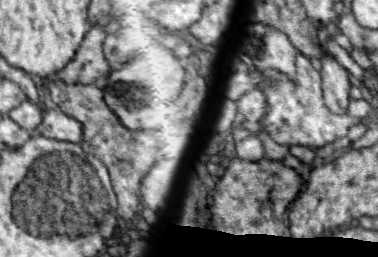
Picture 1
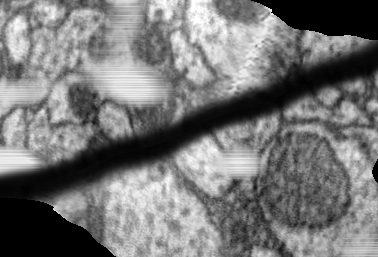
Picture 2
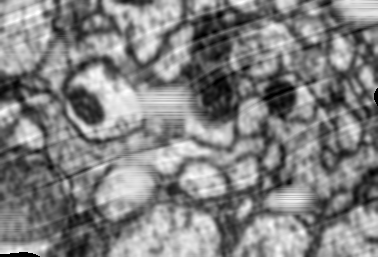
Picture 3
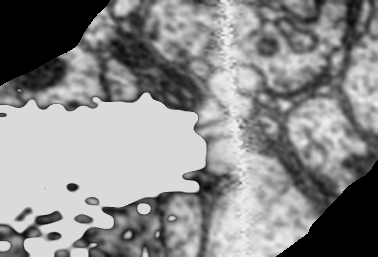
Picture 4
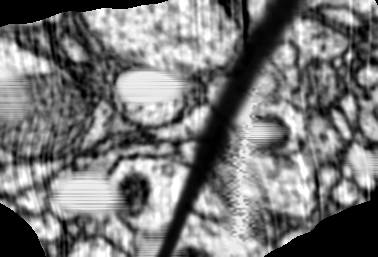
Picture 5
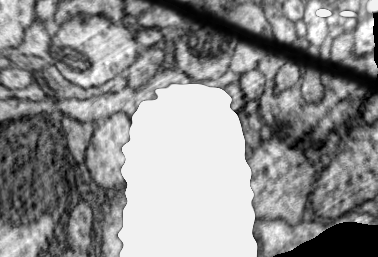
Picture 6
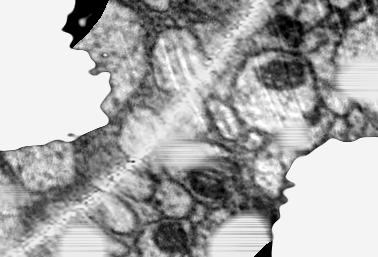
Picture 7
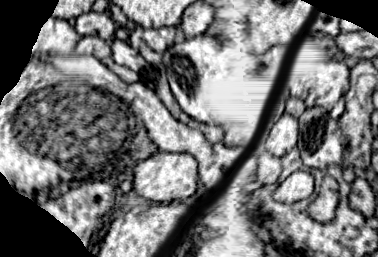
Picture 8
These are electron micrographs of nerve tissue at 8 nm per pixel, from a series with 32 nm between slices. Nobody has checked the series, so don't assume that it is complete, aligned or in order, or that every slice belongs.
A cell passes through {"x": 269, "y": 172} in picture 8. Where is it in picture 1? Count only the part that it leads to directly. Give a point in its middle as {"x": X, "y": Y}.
{"x": 252, "y": 104}

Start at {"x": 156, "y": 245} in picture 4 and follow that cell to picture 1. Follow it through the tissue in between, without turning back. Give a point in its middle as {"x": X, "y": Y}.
{"x": 127, "y": 153}

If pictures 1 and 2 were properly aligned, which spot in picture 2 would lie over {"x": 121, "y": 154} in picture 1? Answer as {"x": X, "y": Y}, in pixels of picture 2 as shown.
{"x": 242, "y": 132}

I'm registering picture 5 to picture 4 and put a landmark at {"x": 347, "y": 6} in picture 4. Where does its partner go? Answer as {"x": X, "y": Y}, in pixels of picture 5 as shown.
{"x": 340, "y": 33}

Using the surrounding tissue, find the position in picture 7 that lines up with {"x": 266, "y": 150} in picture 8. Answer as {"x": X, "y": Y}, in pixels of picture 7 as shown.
{"x": 161, "y": 181}

